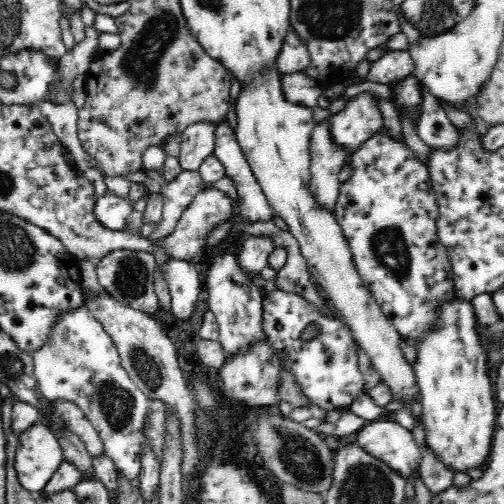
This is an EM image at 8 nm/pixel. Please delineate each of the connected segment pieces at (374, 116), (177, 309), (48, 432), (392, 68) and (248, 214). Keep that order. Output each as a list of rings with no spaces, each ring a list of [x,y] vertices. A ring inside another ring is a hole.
[[[363,91],[348,99],[341,111],[328,117],[332,143],[346,152],[346,156],[355,153],[364,141],[383,128],[379,101],[380,98],[372,92]]]
[[[170,258],[157,264],[157,272],[170,289],[172,317],[190,319],[197,300],[204,295],[198,266],[193,261]]]
[[[36,422],[19,434],[15,469],[22,487],[41,493],[62,462],[63,450],[50,426]]]
[[[388,50],[379,59],[370,62],[366,80],[392,86],[414,71],[415,64],[407,50]]]
[[[228,122],[217,123],[213,155],[224,165],[227,177],[235,182],[241,215],[251,224],[273,220],[273,209],[257,183],[233,131]]]

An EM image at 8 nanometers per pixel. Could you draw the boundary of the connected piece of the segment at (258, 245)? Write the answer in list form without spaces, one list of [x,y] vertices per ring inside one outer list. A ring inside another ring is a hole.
[[[250,235],[236,254],[246,277],[251,278],[252,274],[259,274],[263,268],[266,268],[269,265],[268,257],[274,250],[272,238]]]

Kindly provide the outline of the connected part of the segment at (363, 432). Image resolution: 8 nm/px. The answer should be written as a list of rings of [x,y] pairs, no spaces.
[[[372,420],[367,426],[362,426],[354,435],[354,442],[369,452],[372,456],[383,460],[390,468],[397,470],[402,476],[416,475],[418,477],[418,466],[425,461],[420,456],[418,443],[415,441],[411,430],[400,426],[392,420]]]

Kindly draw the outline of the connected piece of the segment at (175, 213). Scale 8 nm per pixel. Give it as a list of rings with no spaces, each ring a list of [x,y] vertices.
[[[183,170],[174,180],[162,186],[163,216],[157,229],[150,234],[152,241],[170,235],[184,210],[192,203],[198,192],[204,190],[199,171]]]

